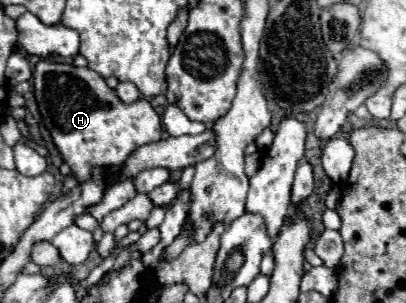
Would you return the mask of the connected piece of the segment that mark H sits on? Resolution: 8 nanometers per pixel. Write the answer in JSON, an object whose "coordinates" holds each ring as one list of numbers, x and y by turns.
{"coordinates":[[38,60,34,66,34,92,44,124,50,130,62,160,70,164,78,182,88,180,94,166,104,166,112,172,114,184,104,192,102,202,92,206,88,214,102,220,108,212,134,198,134,182,116,182,116,172,138,146,158,142,162,136,162,120,150,102,140,98,134,104,122,104,116,92,106,86,106,80,98,72,90,68,74,68,72,64,50,64,48,60]]}

